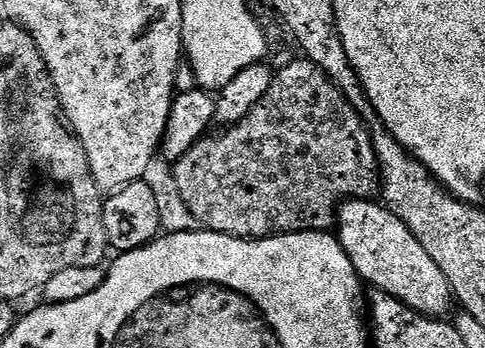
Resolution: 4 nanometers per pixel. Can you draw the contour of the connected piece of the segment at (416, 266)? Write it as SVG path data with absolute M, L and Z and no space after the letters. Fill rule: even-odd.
M348 200L338 209L336 235L344 254L354 264L360 279L371 289L386 292L412 310L435 318L445 317L452 293L444 270L432 262L428 250L416 242L416 234L381 202Z

